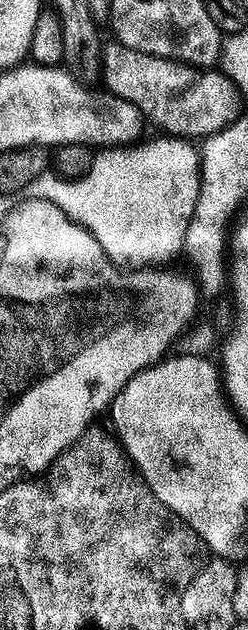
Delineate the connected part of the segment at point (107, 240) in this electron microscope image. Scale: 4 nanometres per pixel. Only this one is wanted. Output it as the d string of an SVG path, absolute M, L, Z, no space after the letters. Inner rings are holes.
M169 136L147 137L133 144L102 148L83 178L55 177L48 199L78 226L83 226L119 268L154 268L183 253L185 232L200 192L199 151L193 141Z

